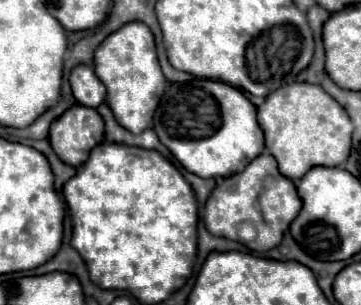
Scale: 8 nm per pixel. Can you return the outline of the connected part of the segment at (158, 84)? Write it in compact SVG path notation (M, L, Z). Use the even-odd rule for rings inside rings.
M143 22L123 24L99 44L93 68L107 88L107 104L113 110L115 120L133 134L141 134L149 128L155 108L165 92L165 76L157 60L153 32Z

